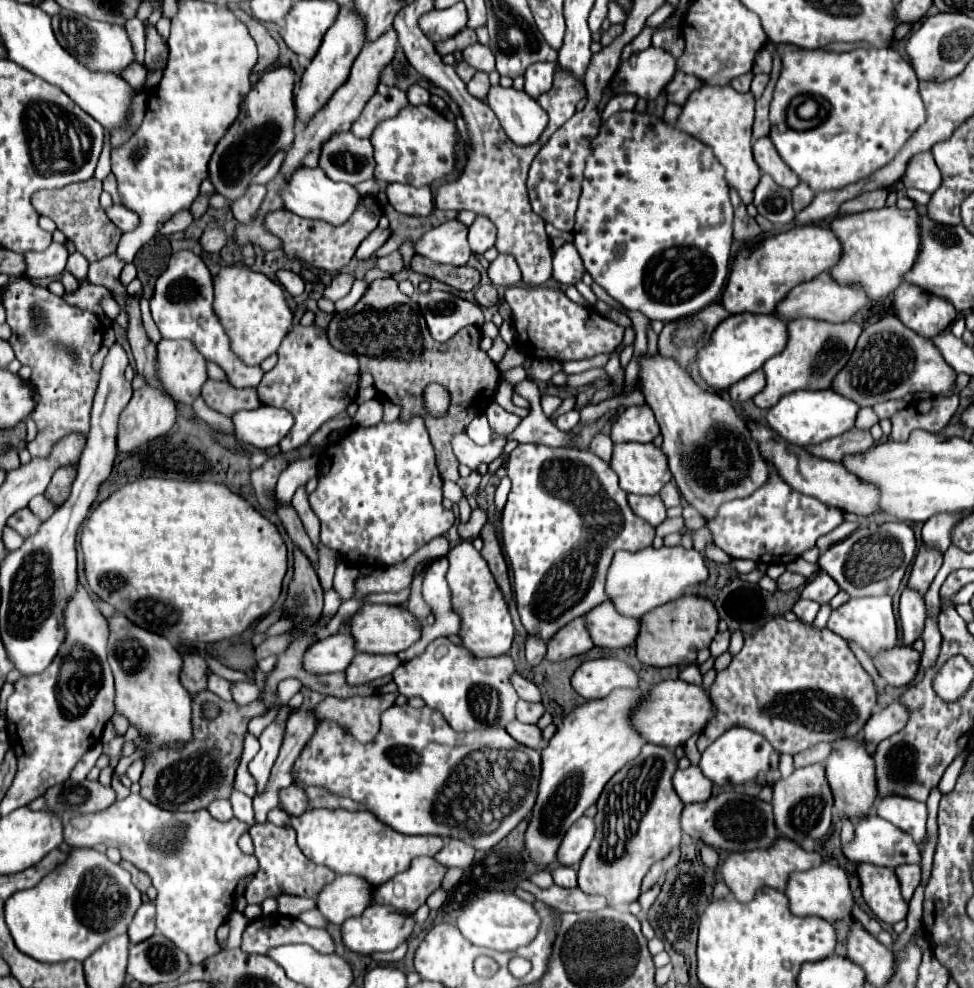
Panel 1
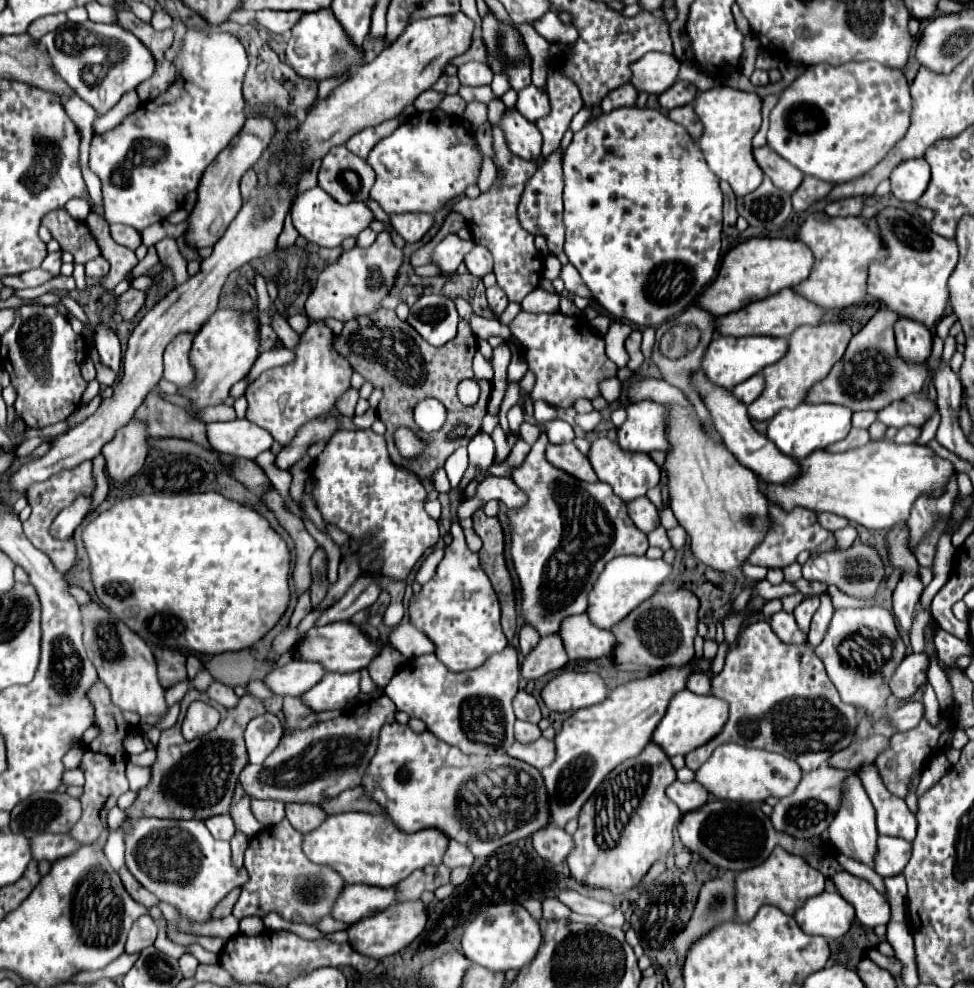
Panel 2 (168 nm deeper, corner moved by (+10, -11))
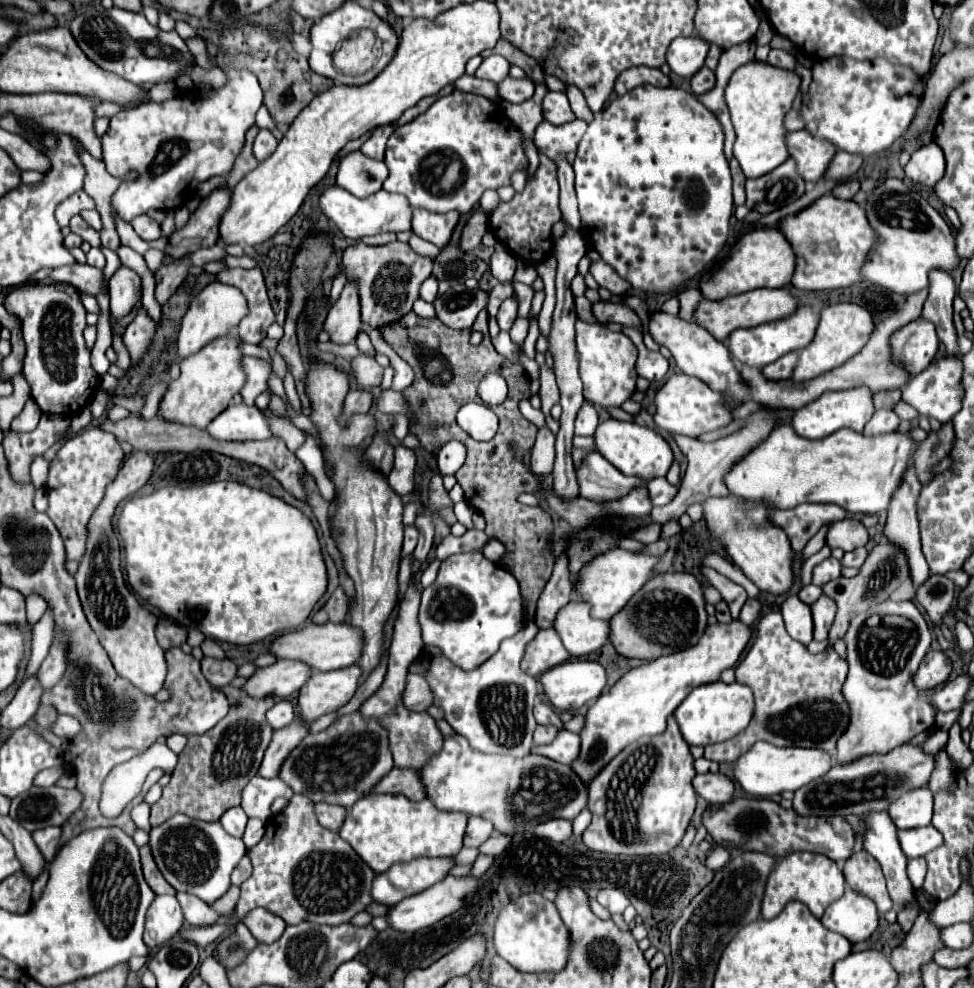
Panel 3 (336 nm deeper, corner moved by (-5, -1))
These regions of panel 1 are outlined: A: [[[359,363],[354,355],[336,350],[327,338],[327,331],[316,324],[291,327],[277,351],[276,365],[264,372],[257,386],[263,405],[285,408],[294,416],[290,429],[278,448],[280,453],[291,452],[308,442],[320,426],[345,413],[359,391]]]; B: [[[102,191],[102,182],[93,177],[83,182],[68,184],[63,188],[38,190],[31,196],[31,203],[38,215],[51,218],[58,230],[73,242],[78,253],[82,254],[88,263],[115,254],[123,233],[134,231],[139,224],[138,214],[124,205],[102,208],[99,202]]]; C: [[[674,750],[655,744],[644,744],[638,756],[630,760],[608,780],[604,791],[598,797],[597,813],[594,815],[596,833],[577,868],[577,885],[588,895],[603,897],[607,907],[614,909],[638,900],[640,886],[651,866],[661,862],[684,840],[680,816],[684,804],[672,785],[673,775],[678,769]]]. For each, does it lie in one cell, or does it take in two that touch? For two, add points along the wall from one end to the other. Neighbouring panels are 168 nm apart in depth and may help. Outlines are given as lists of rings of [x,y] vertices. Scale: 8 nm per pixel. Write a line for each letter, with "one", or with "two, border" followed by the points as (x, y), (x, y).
A: one
B: two, border (105, 209), (105, 214), (123, 232)
C: one

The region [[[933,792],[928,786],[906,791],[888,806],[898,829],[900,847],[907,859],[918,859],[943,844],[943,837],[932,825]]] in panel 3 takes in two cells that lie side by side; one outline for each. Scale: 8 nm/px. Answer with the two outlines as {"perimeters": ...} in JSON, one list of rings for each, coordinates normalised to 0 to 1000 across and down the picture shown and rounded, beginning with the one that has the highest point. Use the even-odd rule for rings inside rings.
{"perimeters":[[[[953,796],[930,801],[912,816],[912,823],[922,840],[951,837],[957,833],[959,807]]],[[[957,835],[922,840],[924,857],[931,869],[943,869],[968,854],[968,847]]]]}

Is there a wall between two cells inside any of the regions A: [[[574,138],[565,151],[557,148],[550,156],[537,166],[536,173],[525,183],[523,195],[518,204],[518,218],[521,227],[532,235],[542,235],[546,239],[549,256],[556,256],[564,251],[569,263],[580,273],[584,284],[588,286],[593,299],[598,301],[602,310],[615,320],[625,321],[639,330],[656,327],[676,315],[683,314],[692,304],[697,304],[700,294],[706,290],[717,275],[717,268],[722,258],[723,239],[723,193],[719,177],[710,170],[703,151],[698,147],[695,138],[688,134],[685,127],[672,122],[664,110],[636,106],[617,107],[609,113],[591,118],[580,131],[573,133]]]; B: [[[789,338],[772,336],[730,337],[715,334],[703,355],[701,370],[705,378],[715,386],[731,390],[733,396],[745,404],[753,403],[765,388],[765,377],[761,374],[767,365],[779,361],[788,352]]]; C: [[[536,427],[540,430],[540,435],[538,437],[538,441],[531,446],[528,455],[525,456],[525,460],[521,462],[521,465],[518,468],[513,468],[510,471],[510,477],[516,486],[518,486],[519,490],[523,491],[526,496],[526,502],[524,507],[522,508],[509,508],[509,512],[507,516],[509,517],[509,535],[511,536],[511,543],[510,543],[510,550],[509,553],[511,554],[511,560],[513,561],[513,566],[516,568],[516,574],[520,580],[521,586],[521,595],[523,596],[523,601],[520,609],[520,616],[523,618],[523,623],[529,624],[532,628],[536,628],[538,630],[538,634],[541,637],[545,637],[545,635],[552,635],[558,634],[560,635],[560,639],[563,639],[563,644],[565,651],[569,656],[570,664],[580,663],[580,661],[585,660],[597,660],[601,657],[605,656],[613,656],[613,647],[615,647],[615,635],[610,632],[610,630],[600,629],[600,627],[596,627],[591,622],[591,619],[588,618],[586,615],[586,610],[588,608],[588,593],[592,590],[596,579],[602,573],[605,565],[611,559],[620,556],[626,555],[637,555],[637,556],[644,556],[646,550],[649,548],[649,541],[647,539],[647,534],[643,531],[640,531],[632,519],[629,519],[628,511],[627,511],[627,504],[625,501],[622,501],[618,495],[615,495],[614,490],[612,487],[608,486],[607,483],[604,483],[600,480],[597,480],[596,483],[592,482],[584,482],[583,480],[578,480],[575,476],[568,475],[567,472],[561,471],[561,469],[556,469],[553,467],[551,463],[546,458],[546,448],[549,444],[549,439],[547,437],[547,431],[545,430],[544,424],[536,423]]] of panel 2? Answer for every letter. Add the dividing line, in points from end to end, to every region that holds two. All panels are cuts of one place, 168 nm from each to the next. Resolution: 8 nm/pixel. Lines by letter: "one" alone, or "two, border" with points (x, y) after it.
A: two, border (564, 151), (561, 162), (563, 179), (563, 250)
B: two, border (760, 373), (757, 372), (736, 384), (731, 390)
C: two, border (584, 612), (567, 616), (560, 623), (557, 630), (558, 633)

